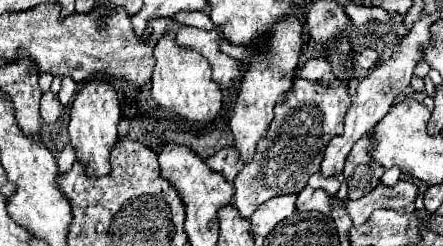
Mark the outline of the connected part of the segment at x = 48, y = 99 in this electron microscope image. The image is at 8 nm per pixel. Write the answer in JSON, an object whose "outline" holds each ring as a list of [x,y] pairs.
{"outline":[[[44,92],[42,102],[40,102],[40,116],[42,116],[42,120],[46,124],[54,124],[60,118],[62,110],[64,110],[64,106],[60,104],[58,96],[54,92]]]}

